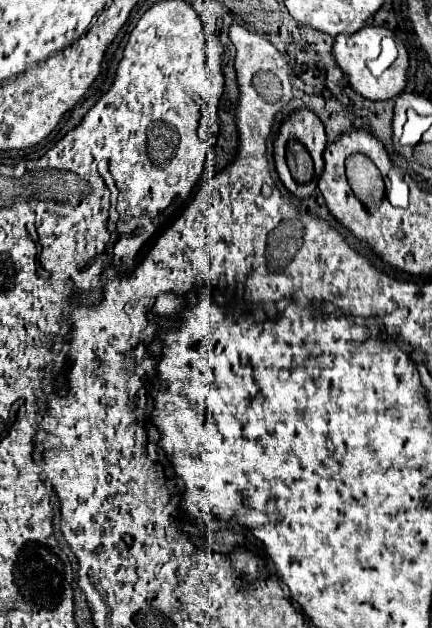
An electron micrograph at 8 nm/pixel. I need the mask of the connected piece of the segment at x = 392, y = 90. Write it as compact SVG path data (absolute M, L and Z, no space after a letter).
M363 27L353 35L337 35L335 37L335 45L333 45L333 57L337 61L337 65L343 69L343 73L349 77L353 89L357 93L361 93L363 97L371 99L371 101L385 101L385 99L393 99L397 97L405 85L407 85L407 69L409 69L409 53L405 49L405 45L399 49L399 57L397 61L383 71L381 77L373 77L371 71L367 69L367 59L377 57L377 53L381 53L381 39L385 35L389 35L391 31L385 27Z

